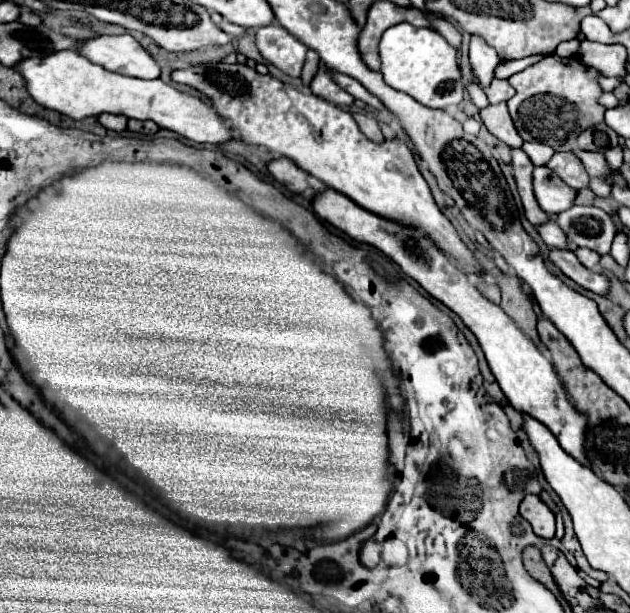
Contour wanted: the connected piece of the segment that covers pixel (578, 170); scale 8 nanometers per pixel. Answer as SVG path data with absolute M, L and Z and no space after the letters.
M570 151L554 153L554 157L546 163L546 167L552 169L554 173L558 173L558 177L576 191L588 185L588 173L586 173L582 161L578 161L578 157Z

